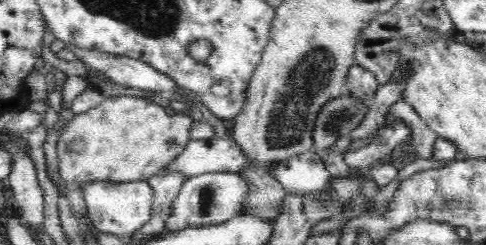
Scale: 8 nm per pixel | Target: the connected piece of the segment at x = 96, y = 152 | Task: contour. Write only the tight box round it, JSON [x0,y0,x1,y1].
[56,96,199,188]

